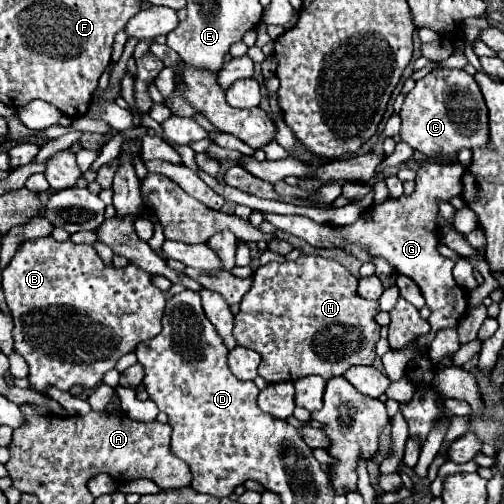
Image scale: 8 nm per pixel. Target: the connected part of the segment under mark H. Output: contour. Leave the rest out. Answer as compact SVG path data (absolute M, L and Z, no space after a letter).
M300 255L298 261L284 261L284 263L268 263L264 267L258 267L256 275L254 275L254 283L252 283L252 289L244 295L244 299L240 301L240 313L236 315L234 319L234 337L238 341L240 347L248 347L248 349L254 349L262 355L262 363L260 363L260 369L258 369L258 375L264 377L268 383L276 383L276 381L296 381L300 377L306 377L306 375L320 375L324 379L330 379L330 377L336 377L336 375L344 375L352 365L372 365L372 361L376 359L376 343L380 339L380 325L376 323L376 315L380 311L380 305L378 301L368 301L368 299L362 299L356 291L356 285L358 285L358 279L340 263L336 261L330 261L330 259L324 259L320 255Z

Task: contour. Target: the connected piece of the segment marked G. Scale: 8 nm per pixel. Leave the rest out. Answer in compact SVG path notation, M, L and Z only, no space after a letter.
M426 161L416 171L416 191L410 197L398 197L398 199L386 199L382 205L372 207L372 219L364 221L358 219L350 227L330 227L314 223L308 217L300 215L274 215L262 211L264 219L272 223L276 229L294 233L296 237L302 237L312 247L344 247L360 261L370 261L372 257L386 259L398 273L410 277L420 287L426 305L432 309L432 315L428 319L432 331L420 339L420 343L430 343L436 337L436 331L442 327L456 327L458 319L464 315L468 307L466 291L460 289L452 277L454 261L448 257L442 257L436 249L438 245L438 225L436 225L436 213L438 213L438 199L446 201L454 195L460 195L460 183L462 183L464 167L456 163L440 163L440 161Z

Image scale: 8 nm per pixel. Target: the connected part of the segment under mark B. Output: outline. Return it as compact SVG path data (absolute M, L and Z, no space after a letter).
M44 237L44 239L34 239L34 241L24 241L20 245L20 249L16 251L14 259L10 261L10 265L2 271L2 287L4 287L4 293L6 293L6 301L8 301L8 307L12 311L12 317L14 317L14 349L26 359L28 367L30 367L30 377L28 381L34 385L36 391L46 391L46 385L54 385L62 391L68 391L72 385L84 385L86 389L92 389L96 387L104 373L114 369L116 361L126 355L126 353L132 353L136 349L138 343L142 341L148 341L152 339L160 329L162 329L162 315L164 315L164 307L166 307L166 295L152 285L152 275L148 275L146 271L142 271L140 267L128 263L126 267L122 269L116 269L112 263L104 263L96 249L92 245L84 245L84 243L72 243L72 241L56 241L54 237Z

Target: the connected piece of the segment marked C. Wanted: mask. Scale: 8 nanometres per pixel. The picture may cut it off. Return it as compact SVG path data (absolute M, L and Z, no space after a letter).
M438 67L406 95L400 109L402 141L426 157L454 157L462 147L474 149L488 143L488 109L478 83L464 69Z

